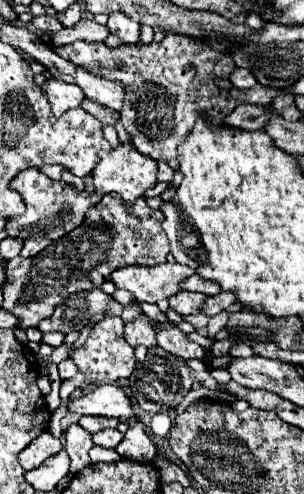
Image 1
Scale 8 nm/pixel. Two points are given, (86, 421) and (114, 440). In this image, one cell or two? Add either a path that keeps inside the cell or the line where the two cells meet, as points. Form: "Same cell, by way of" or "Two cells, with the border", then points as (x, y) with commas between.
Two cells, with the border (93, 435), (96, 432), (99, 432), (100, 430), (106, 428), (117, 428)

